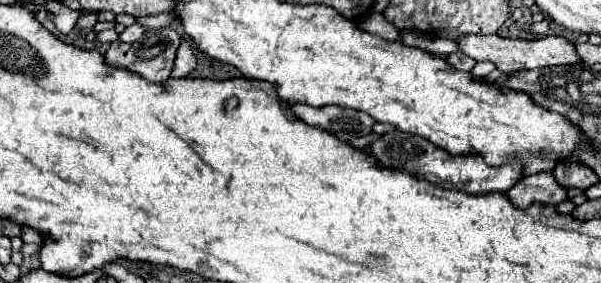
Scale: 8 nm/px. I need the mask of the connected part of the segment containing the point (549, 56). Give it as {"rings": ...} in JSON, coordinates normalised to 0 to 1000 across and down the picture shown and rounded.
{"rings":[[[770,127],[764,134],[767,184],[784,198],[787,212],[814,212],[827,233],[827,247],[850,261],[857,247],[880,247],[880,240],[907,240],[907,233],[927,233],[927,226],[960,226],[967,219],[957,155],[940,141],[937,127],[910,127],[897,141],[850,141],[834,127]]]}

